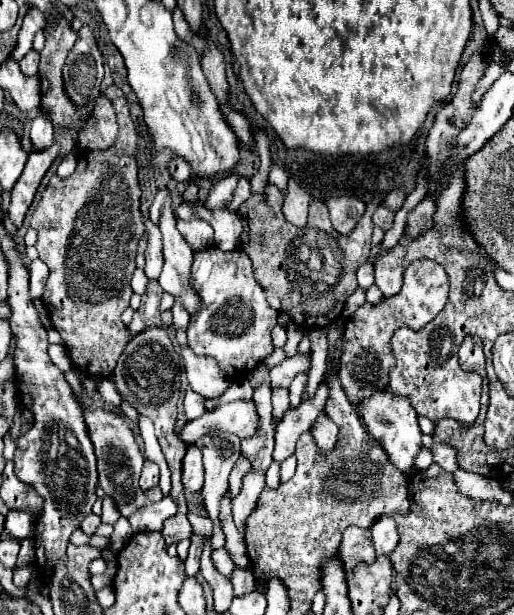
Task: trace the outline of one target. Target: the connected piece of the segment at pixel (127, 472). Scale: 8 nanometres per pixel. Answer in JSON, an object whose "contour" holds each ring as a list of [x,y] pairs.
{"contour":[[[86,406],[84,408],[84,420],[88,424],[90,440],[94,444],[96,458],[98,458],[98,474],[100,474],[98,484],[104,488],[104,492],[108,496],[112,496],[116,500],[120,514],[128,518],[130,514],[138,512],[140,508],[158,502],[162,498],[160,486],[154,486],[150,490],[142,490],[140,484],[138,484],[144,456],[142,456],[142,452],[140,452],[140,448],[136,444],[136,438],[132,434],[132,430],[122,420],[122,416],[116,416],[112,412],[106,412],[106,410],[100,410],[100,408]]]}

